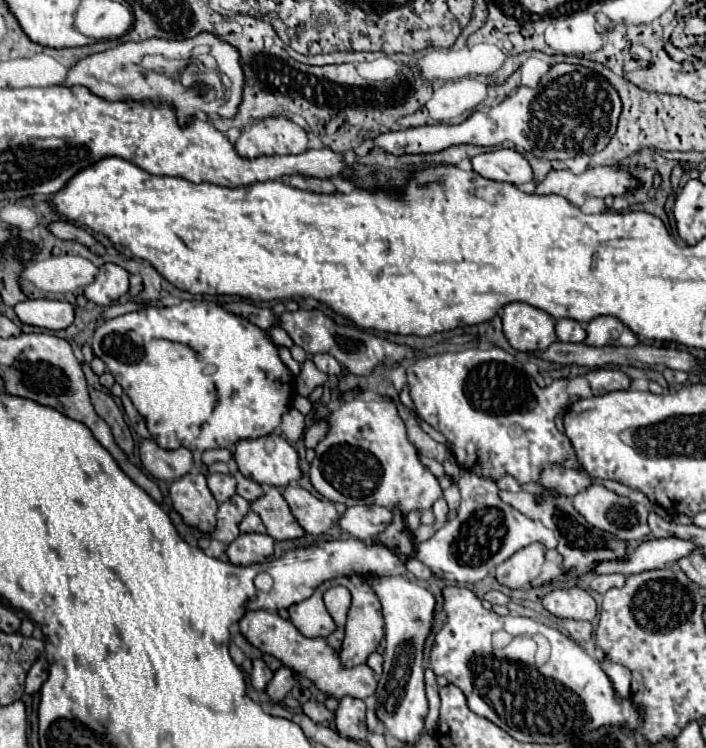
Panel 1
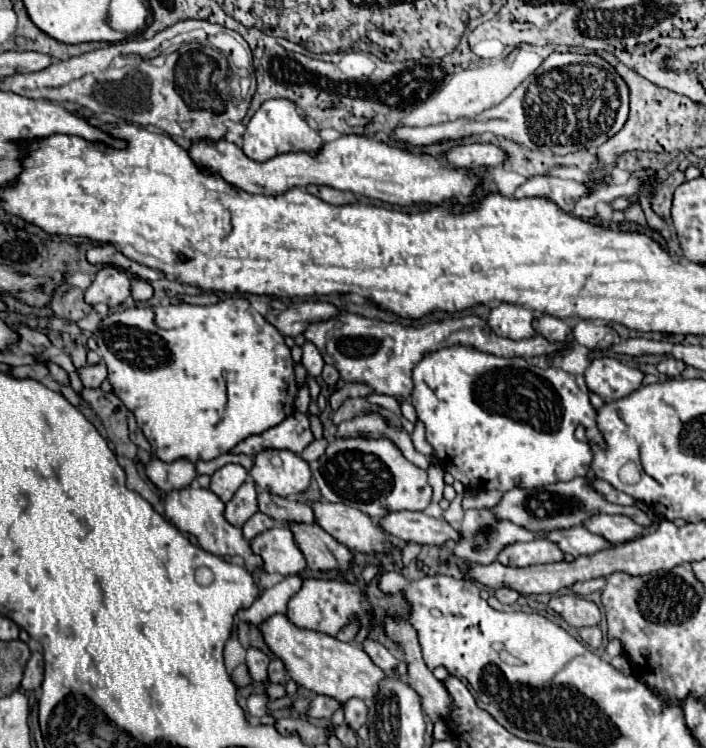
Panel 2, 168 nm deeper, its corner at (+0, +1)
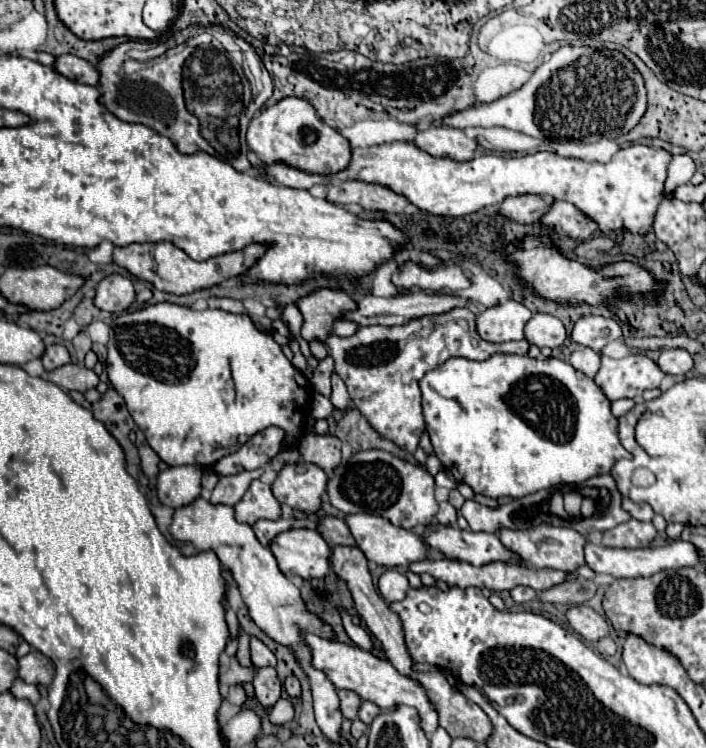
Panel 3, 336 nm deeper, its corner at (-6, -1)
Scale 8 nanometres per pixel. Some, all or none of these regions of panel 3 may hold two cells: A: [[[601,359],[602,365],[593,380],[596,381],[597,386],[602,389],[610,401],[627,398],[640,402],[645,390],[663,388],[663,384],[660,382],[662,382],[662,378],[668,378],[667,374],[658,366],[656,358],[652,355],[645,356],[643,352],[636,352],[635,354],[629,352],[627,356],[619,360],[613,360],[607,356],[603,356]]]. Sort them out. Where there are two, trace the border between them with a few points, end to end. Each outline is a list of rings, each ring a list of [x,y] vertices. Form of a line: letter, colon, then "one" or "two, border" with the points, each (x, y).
A: one

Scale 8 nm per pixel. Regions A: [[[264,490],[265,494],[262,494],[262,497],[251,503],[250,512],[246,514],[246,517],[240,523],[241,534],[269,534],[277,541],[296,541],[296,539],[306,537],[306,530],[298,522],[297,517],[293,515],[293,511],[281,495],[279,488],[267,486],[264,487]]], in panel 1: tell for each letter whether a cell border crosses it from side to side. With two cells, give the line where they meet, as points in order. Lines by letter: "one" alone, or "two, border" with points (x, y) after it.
A: two, border (250, 510), (253, 510), (260, 517), (267, 533)

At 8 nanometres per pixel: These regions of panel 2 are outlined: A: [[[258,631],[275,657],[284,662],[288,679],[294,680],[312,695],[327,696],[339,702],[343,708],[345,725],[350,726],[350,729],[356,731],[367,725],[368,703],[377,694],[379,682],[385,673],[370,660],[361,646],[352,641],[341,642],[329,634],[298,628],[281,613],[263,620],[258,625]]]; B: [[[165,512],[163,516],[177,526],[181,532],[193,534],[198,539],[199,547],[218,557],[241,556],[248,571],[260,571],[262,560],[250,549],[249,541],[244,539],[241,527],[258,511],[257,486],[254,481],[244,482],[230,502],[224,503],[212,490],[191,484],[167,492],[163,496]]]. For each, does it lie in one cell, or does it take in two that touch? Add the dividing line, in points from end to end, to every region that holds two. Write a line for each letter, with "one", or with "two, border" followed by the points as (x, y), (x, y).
A: two, border (368, 702), (355, 696), (341, 705)
B: two, border (225, 503), (223, 516), (240, 529)

